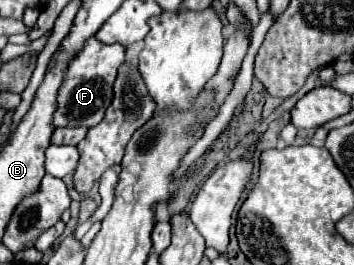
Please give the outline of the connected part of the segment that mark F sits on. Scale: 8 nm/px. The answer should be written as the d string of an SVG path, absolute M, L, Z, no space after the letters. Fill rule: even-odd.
M89 38L81 54L75 56L67 68L53 124L87 126L87 128L97 126L113 100L113 84L117 80L117 70L123 62L125 62L125 48L121 44L103 44L97 38Z

